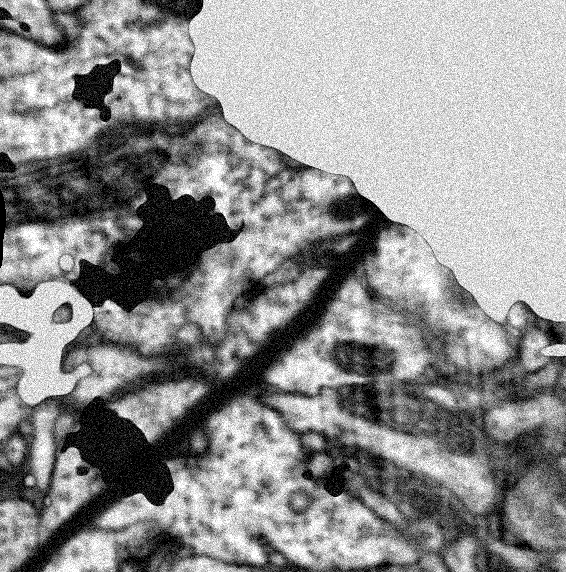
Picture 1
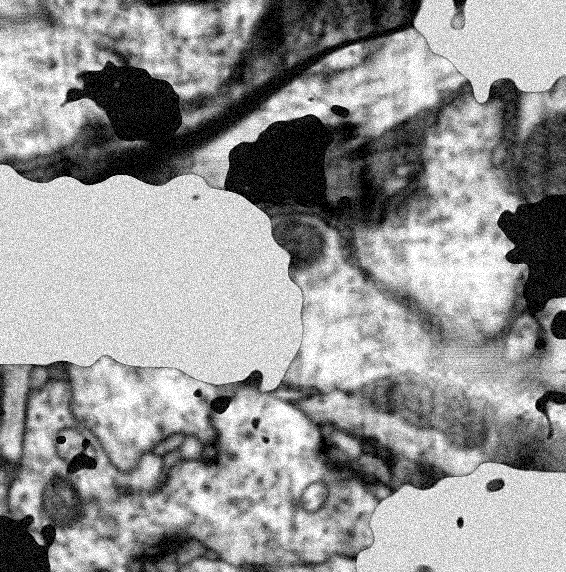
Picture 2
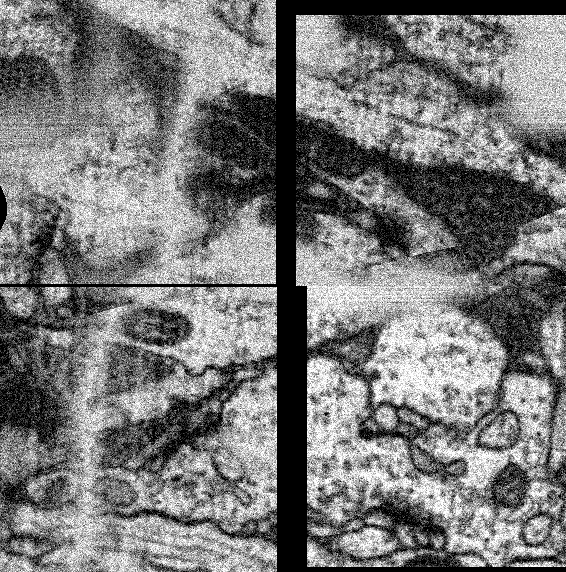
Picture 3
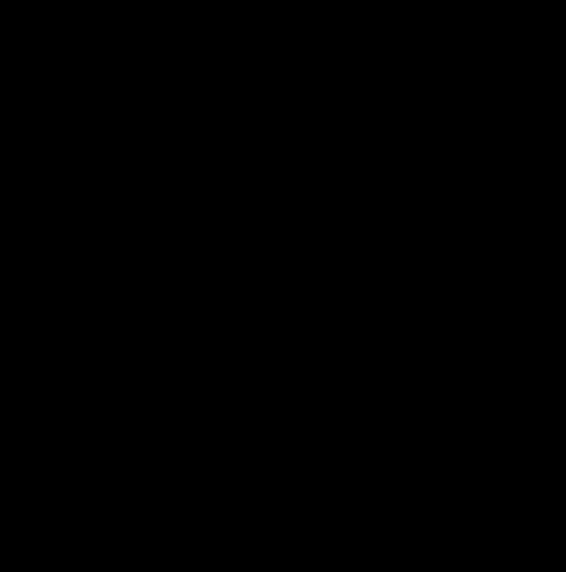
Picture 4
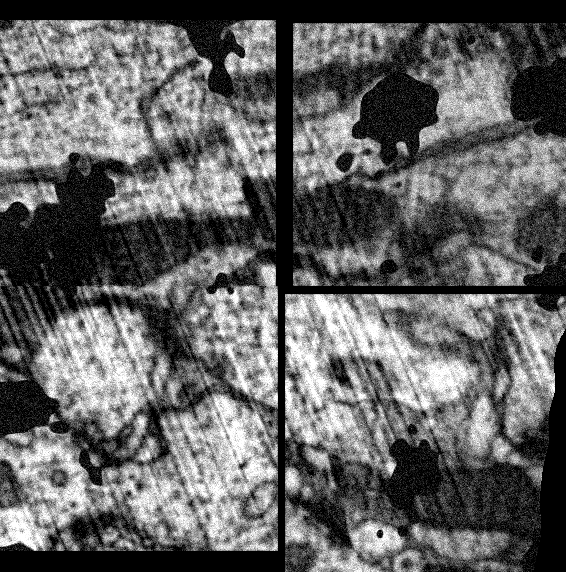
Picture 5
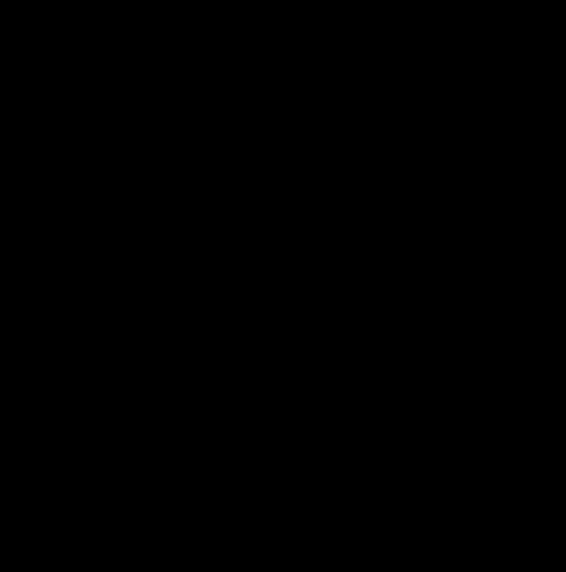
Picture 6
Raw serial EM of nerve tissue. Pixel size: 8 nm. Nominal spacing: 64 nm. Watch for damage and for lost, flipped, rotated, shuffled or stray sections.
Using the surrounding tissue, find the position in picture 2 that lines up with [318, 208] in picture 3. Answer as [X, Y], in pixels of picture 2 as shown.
[277, 216]

